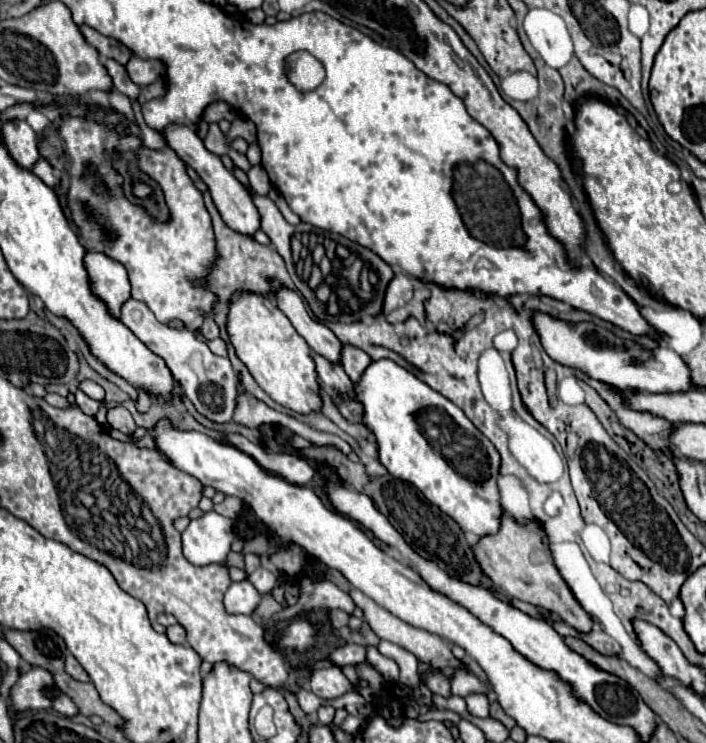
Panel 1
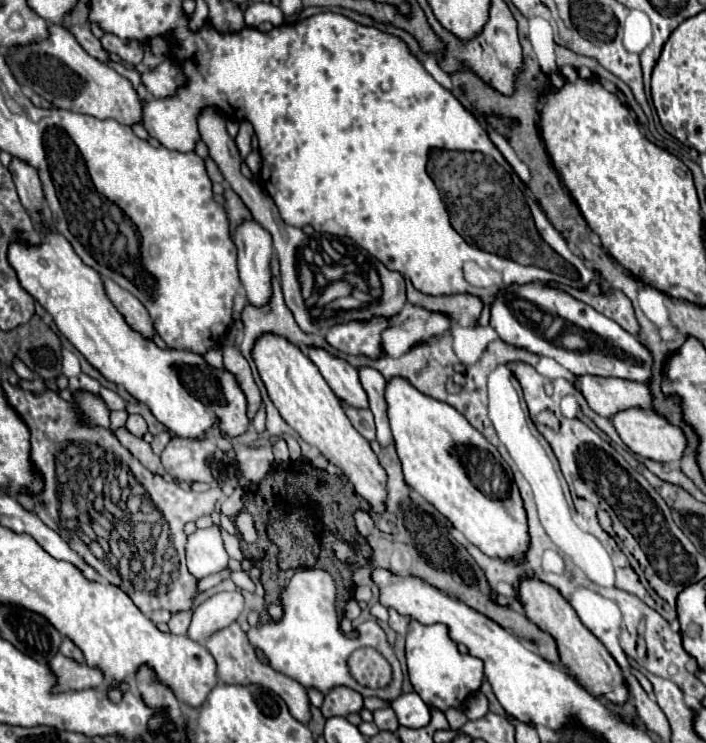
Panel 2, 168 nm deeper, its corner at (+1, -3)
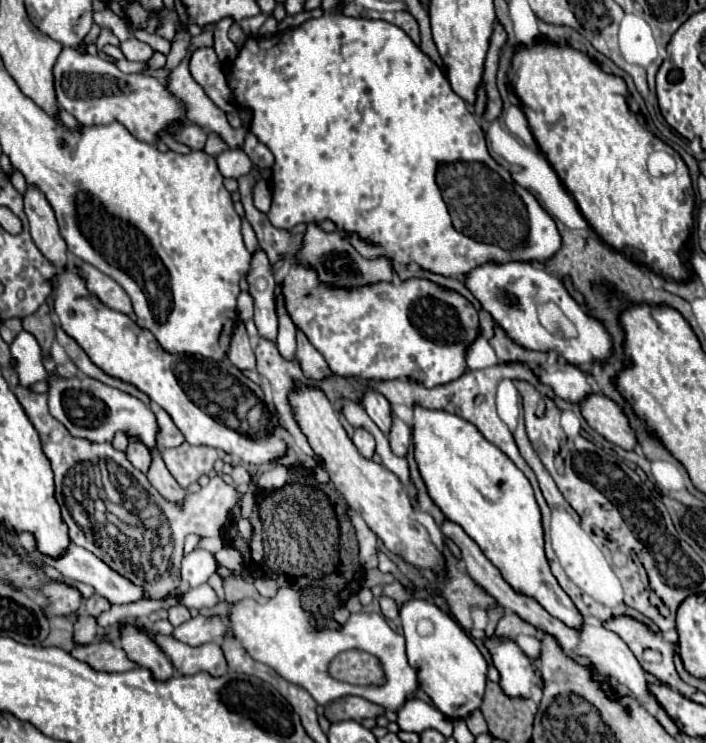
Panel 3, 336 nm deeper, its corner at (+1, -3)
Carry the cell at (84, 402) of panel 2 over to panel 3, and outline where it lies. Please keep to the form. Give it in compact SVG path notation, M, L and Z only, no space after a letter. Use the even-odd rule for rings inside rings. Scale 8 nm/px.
M48 373L48 407L50 415L58 419L72 437L88 439L92 443L110 443L118 431L122 431L126 437L132 437L140 443L144 443L150 451L158 449L158 421L156 415L148 405L144 405L140 399L132 397L130 393L124 393L120 389L114 389L110 385L104 385L92 377L58 377L54 373Z

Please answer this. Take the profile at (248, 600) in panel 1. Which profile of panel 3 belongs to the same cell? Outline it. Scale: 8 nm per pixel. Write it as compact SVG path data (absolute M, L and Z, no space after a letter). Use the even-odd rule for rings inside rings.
M198 615L198 617L178 625L174 629L172 637L190 647L198 647L198 645L210 643L210 641L220 641L224 633L226 633L226 625L220 619Z

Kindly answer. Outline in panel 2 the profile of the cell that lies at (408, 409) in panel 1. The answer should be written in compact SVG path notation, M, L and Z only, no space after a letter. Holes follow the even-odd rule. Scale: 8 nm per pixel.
M392 377L384 389L386 405L388 405L388 423L394 437L396 455L402 463L404 481L410 489L418 491L428 503L432 503L472 545L476 545L488 557L502 557L502 559L520 559L528 549L528 525L526 525L526 511L514 485L512 471L508 463L500 457L498 449L486 441L486 437L476 431L466 417L456 411L452 405L442 403L434 397L420 393L408 379Z

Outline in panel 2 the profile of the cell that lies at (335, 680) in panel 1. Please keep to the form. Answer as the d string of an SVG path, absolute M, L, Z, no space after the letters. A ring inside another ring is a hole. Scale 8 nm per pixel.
M344 685L332 687L322 703L324 717L334 717L334 715L346 717L348 713L358 713L360 709L362 709L362 695Z

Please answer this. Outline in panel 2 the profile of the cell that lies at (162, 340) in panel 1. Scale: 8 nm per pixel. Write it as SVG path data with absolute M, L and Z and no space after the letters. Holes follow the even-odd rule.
M106 279L104 287L106 287L106 295L114 303L114 307L122 313L126 323L134 331L138 331L142 337L152 341L156 335L156 329L154 329L154 323L152 323L146 307L132 293L128 293L126 289L120 289L120 285L116 285L112 279Z

